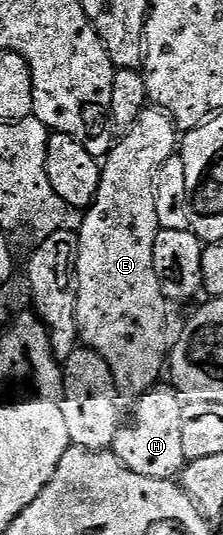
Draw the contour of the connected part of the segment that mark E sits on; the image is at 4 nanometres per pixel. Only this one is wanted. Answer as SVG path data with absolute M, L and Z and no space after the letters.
M145 109L138 117L138 121L133 127L127 128L124 140L117 142L112 150L108 152L102 163L100 173L100 184L98 185L98 193L94 197L94 201L83 212L84 220L78 226L78 234L80 236L80 244L78 245L78 261L76 262L76 292L78 293L78 325L80 326L80 341L85 347L89 347L91 351L96 351L106 361L106 365L110 369L110 373L116 382L116 390L121 396L133 395L139 397L145 395L147 391L151 391L153 387L161 382L160 374L165 374L166 360L170 355L170 335L164 332L164 326L168 323L169 304L166 302L164 295L160 292L158 285L158 273L154 273L154 241L156 234L160 229L158 221L158 213L154 209L154 189L156 188L156 172L166 160L168 160L178 147L178 128L172 122L172 118L165 111L159 109Z

